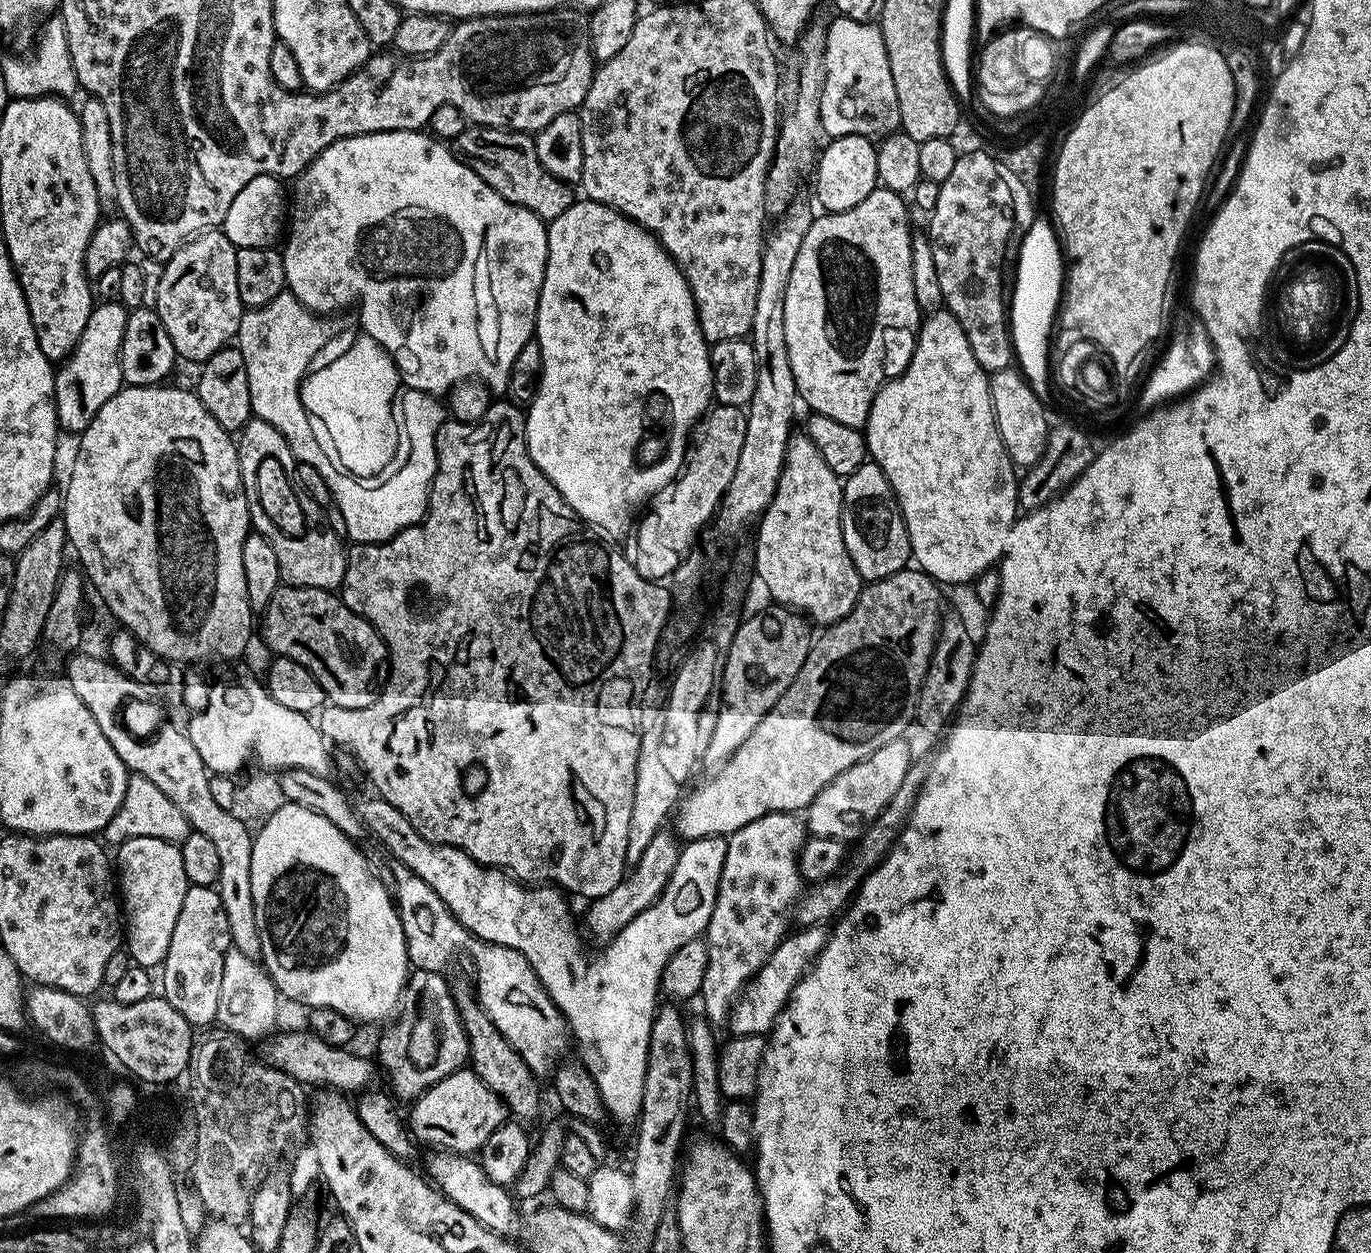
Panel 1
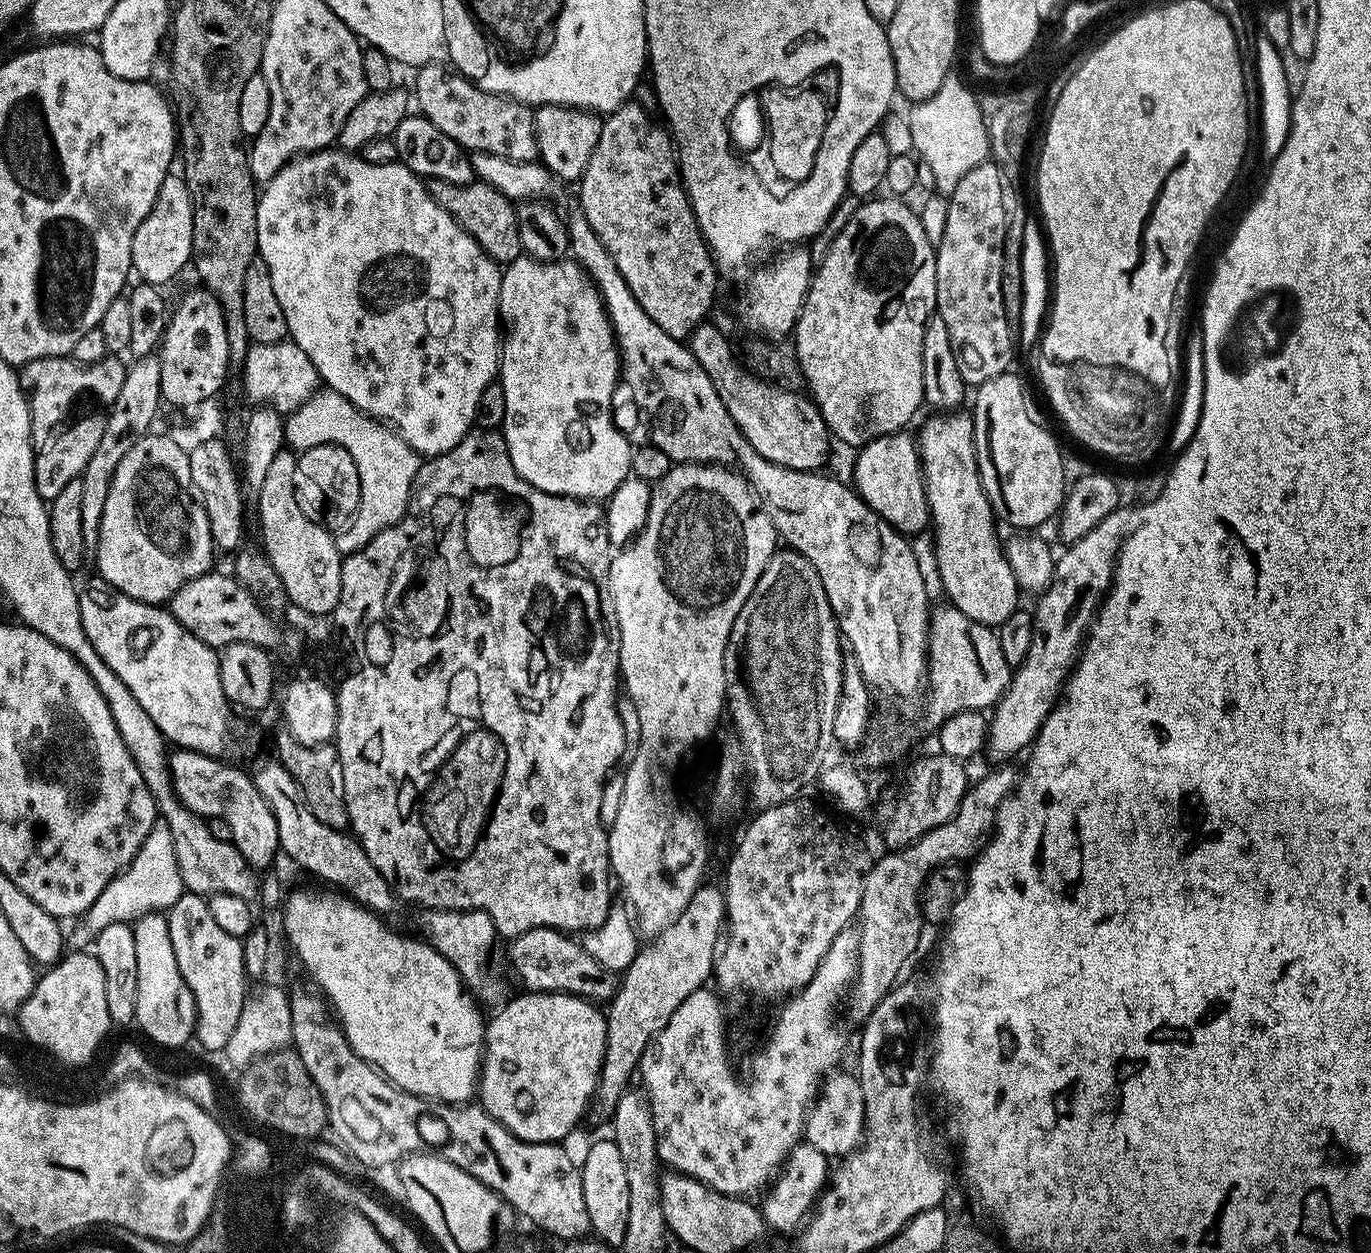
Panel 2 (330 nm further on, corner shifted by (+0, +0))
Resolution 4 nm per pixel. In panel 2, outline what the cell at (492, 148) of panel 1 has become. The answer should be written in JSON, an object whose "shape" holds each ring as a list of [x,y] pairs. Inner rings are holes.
{"shape":[[[442,178],[428,180],[427,185],[430,198],[434,198],[434,202],[442,206],[442,210],[450,213],[472,235],[491,260],[506,266],[522,255],[516,221],[517,205],[507,200],[498,190],[494,190],[494,186],[479,182],[455,184]]]}

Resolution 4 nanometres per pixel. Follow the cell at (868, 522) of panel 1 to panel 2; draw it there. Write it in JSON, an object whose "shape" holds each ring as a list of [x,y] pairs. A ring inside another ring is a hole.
{"shape":[[[911,431],[891,432],[863,445],[852,468],[854,487],[881,518],[905,537],[913,538],[930,524],[928,499],[924,489],[924,470],[920,467],[920,450]]]}

